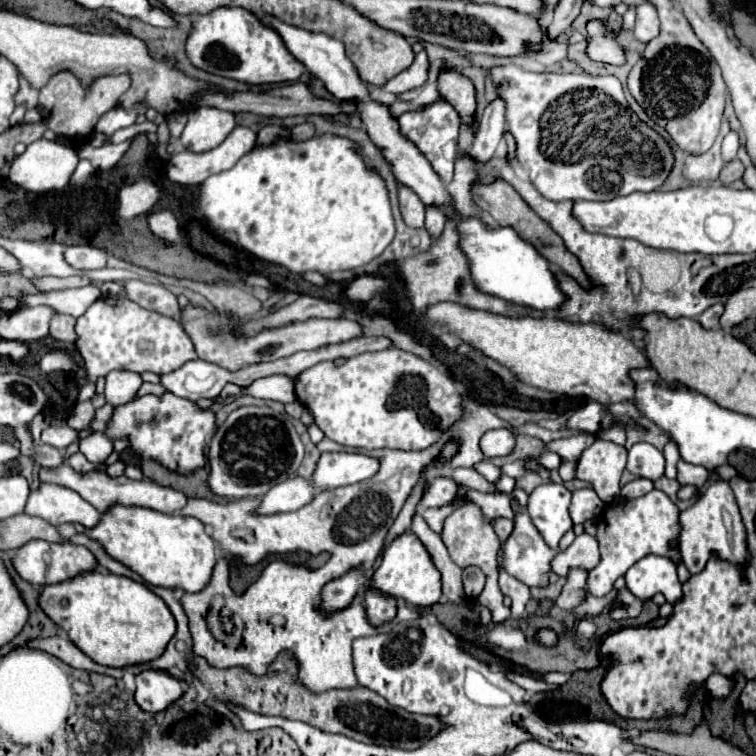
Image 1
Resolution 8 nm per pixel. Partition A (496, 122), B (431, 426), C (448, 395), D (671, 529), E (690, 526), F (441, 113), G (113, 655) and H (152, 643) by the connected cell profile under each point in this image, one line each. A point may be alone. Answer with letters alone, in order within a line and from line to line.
A
B C
D
E
F
G H

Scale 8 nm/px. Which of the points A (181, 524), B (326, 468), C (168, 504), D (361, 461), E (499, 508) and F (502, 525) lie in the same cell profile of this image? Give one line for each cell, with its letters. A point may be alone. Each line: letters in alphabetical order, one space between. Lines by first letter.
A
B D
C
E
F

